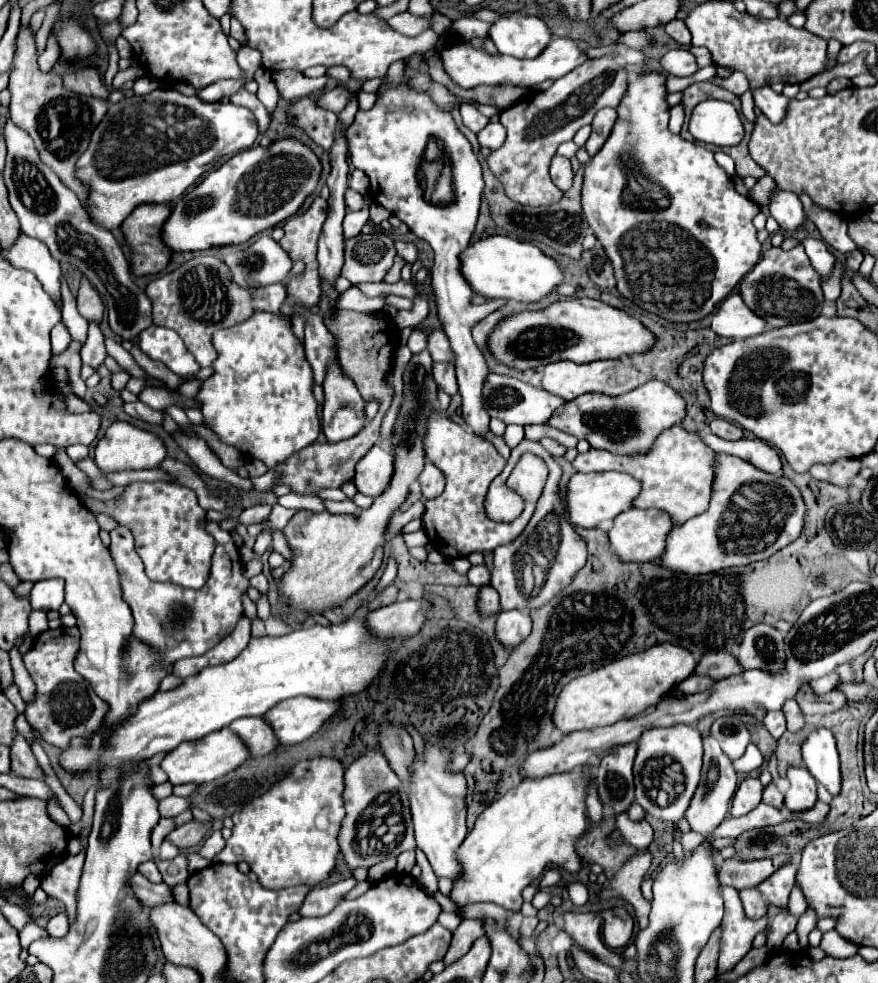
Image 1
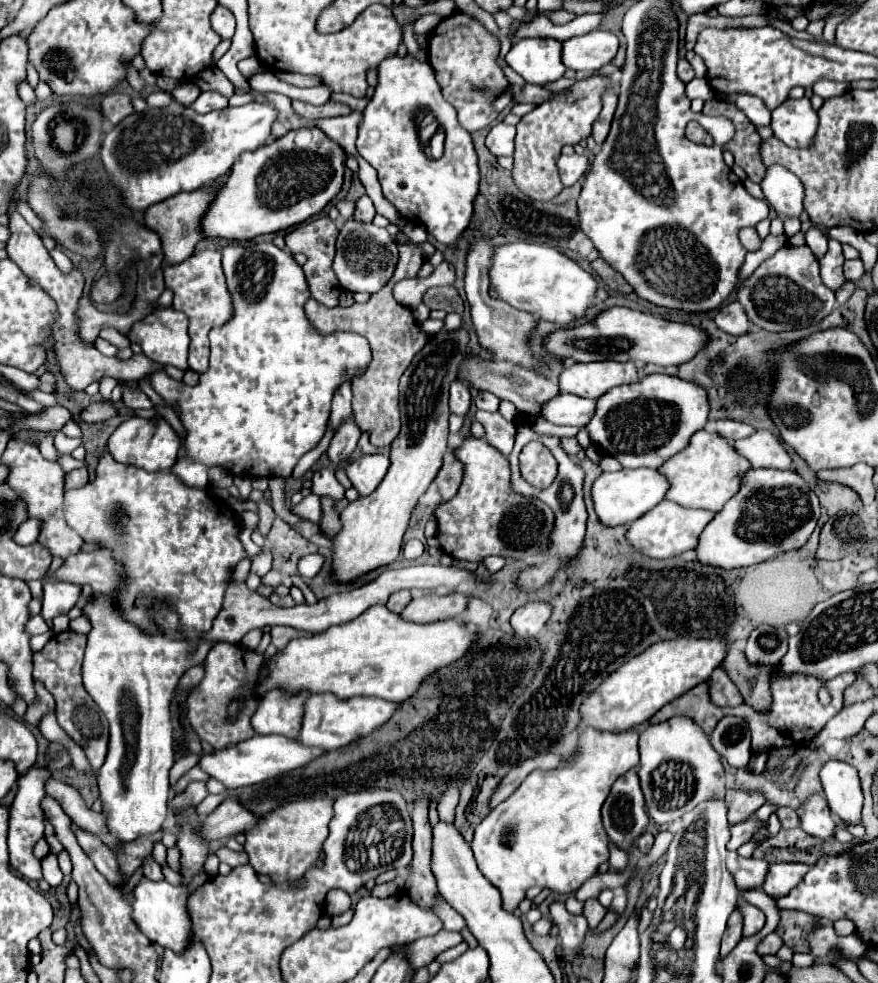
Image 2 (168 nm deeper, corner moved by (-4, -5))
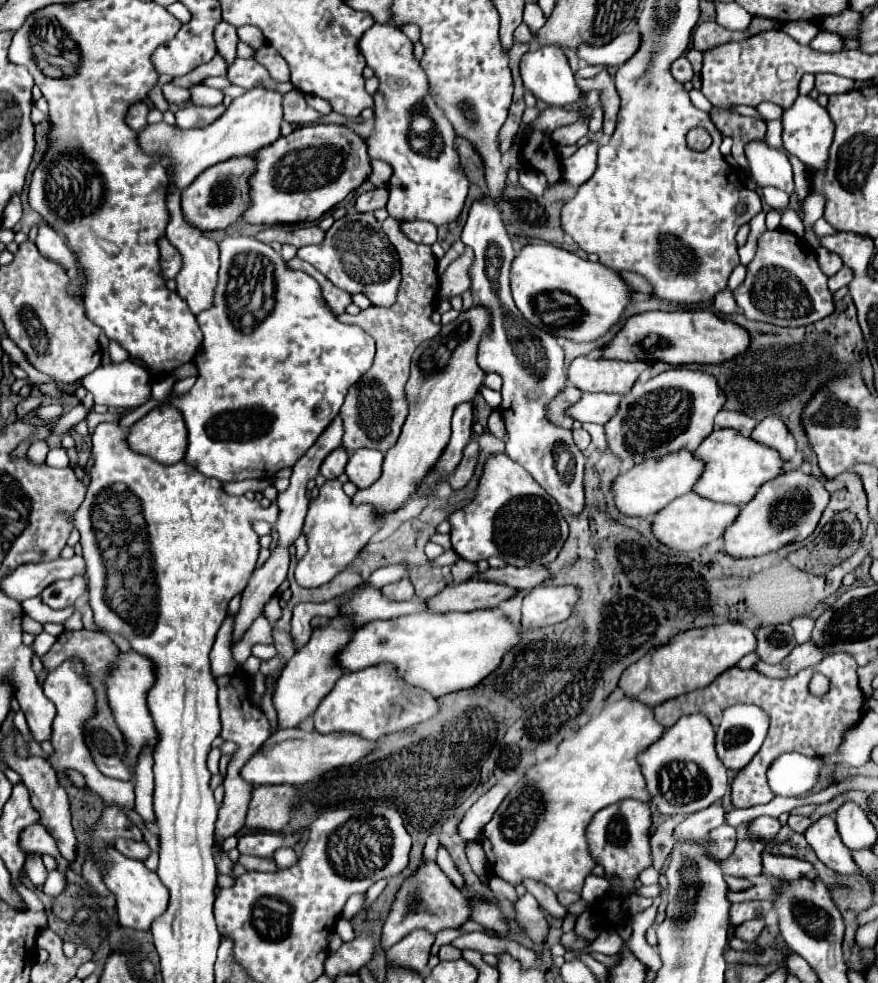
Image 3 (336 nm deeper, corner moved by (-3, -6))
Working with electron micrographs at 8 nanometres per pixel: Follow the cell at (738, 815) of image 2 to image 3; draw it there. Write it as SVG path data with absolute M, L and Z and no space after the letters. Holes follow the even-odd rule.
M710 805L708 809L702 809L700 813L694 813L686 817L676 829L674 835L678 841L698 841L708 837L708 833L724 823L724 811L720 805Z

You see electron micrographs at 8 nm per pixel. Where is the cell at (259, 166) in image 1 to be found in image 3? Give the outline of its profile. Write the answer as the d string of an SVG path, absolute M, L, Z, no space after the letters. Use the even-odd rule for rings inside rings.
M306 125L294 129L288 137L280 137L276 143L256 153L256 173L250 181L252 205L242 215L242 221L252 225L274 225L274 223L302 223L318 221L326 211L340 203L348 193L358 189L372 173L370 155L366 141L342 125Z

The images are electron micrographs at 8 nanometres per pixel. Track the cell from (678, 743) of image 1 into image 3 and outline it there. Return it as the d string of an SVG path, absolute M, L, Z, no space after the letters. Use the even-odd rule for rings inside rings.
M686 715L664 733L664 739L650 745L642 755L642 773L646 777L652 801L662 815L690 815L722 799L728 789L728 775L716 755L714 727L704 715Z

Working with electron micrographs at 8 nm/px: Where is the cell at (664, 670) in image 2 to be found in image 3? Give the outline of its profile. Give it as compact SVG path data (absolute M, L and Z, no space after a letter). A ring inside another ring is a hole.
M722 623L704 629L690 629L672 637L666 645L650 649L636 665L630 665L620 679L620 689L628 697L636 697L646 705L658 705L672 697L704 689L720 673L734 667L744 655L754 653L756 635L742 623Z

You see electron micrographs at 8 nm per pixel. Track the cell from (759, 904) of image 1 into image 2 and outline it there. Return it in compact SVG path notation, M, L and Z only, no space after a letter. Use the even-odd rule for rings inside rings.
M739 898L737 908L743 914L743 936L751 936L751 934L755 934L763 928L765 914L757 906L753 906L753 904L745 902L743 898Z

